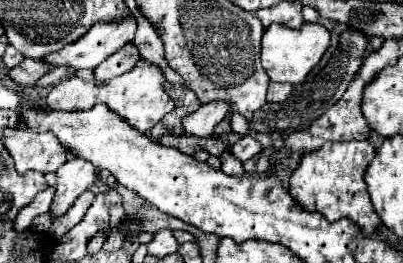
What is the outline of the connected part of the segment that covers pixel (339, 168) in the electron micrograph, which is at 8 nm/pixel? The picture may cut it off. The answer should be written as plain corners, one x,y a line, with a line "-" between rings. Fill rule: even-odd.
368,140
326,142
322,148
306,154
300,160
298,168
290,176
288,192
294,198
294,202
298,202
302,208
322,212
330,222
336,222
340,218
350,218
360,226
364,236
372,236
380,226
380,218
374,212
374,206
370,202
364,184
364,172
374,156
376,150

